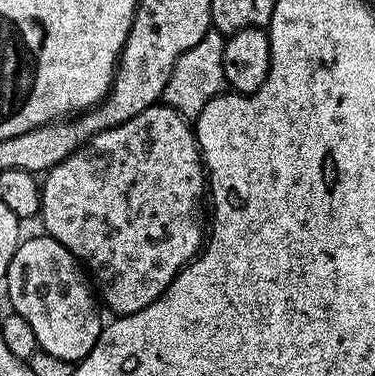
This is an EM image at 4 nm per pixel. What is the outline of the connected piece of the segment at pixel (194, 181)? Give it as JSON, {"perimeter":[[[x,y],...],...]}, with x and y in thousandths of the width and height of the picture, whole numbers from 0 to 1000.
{"perimeter":[[[419,279],[400,290],[379,290],[368,311],[347,311],[347,322],[325,322],[325,332],[304,332],[272,354],[261,354],[235,378],[221,380],[187,418],[176,418],[155,439],[136,444],[115,468],[107,505],[107,548],[115,612],[144,641],[155,641],[197,686],[229,713],[232,729],[251,745],[261,795],[301,830],[301,840],[355,838],[368,822],[389,822],[464,747],[464,737],[509,699],[536,665],[549,636],[549,604],[533,596],[533,527],[549,519],[549,447],[539,431],[539,399],[523,380],[515,330],[493,309],[480,306],[461,285]]]}

